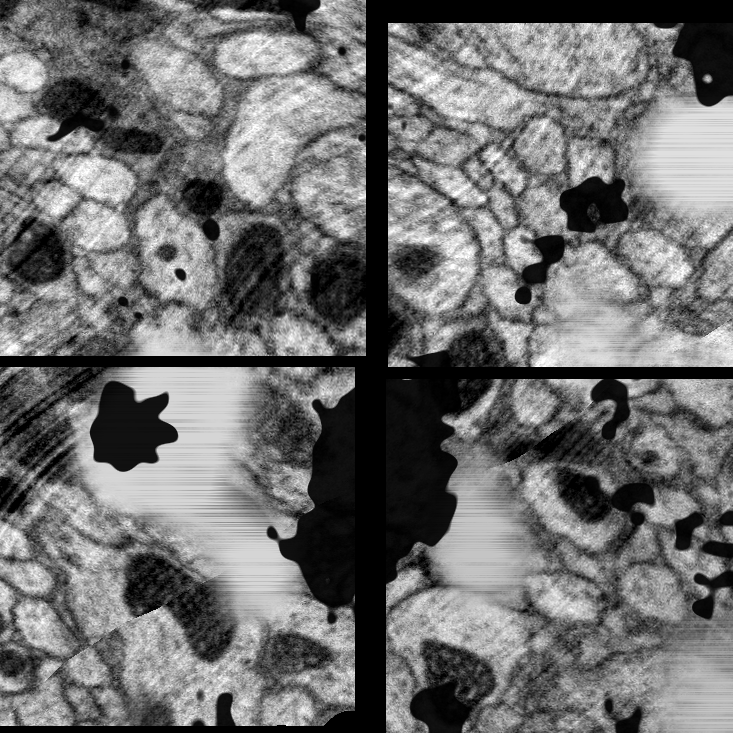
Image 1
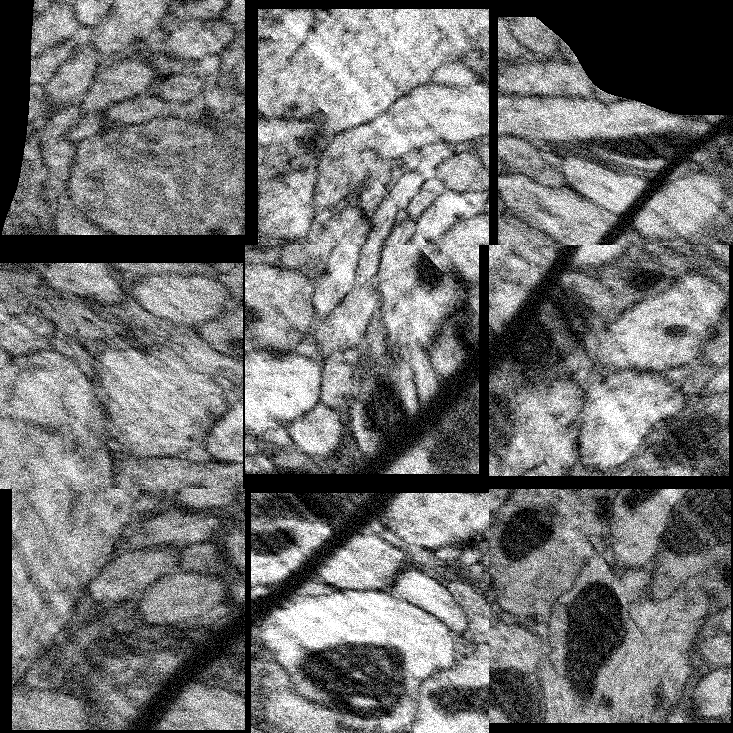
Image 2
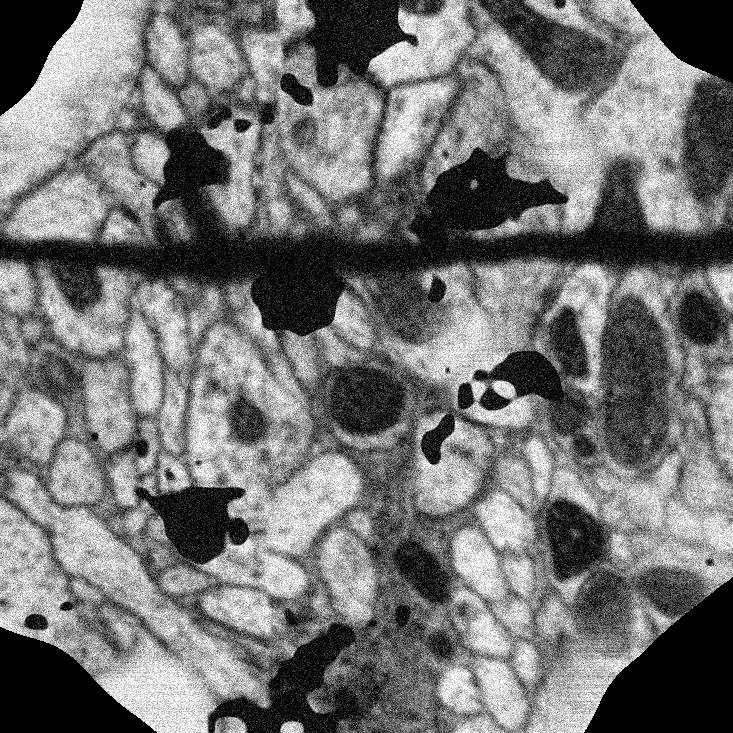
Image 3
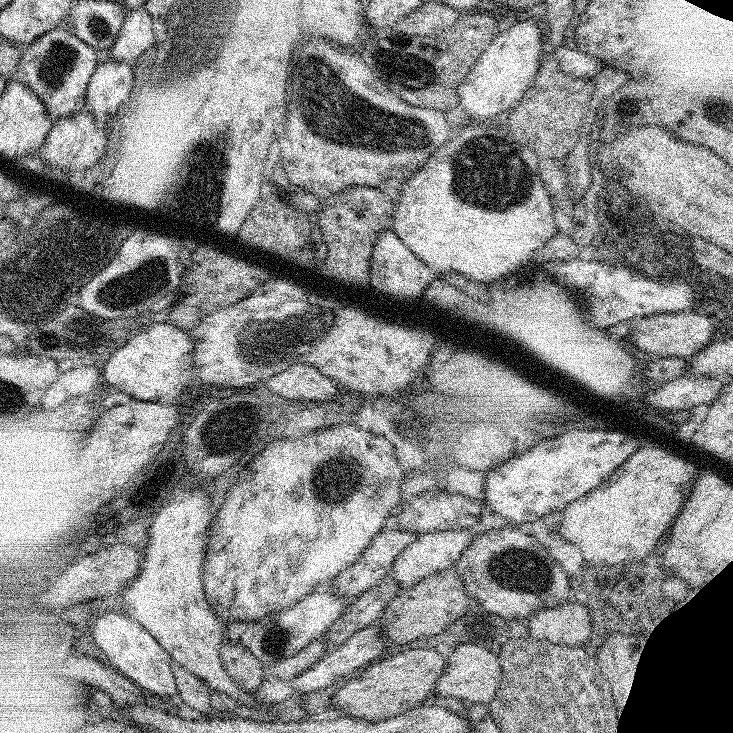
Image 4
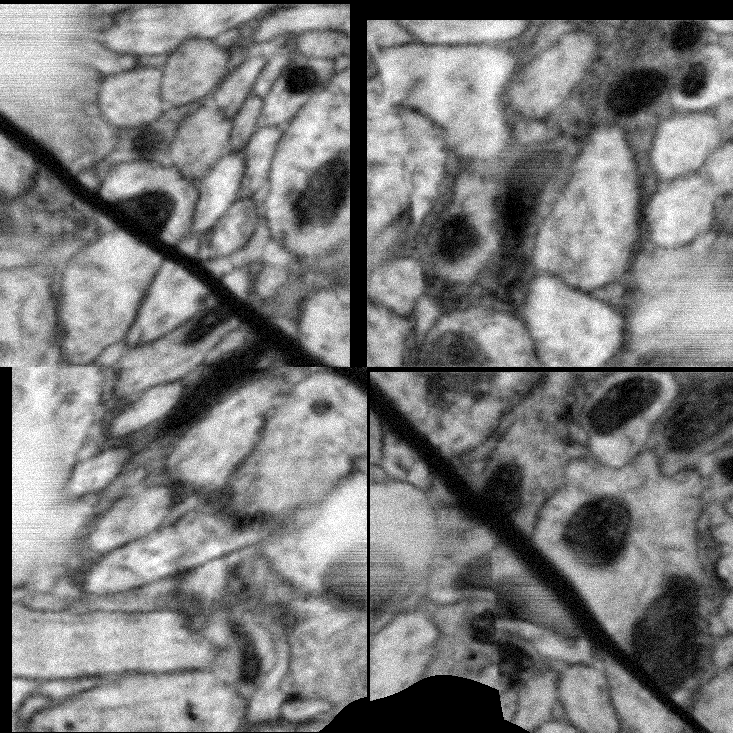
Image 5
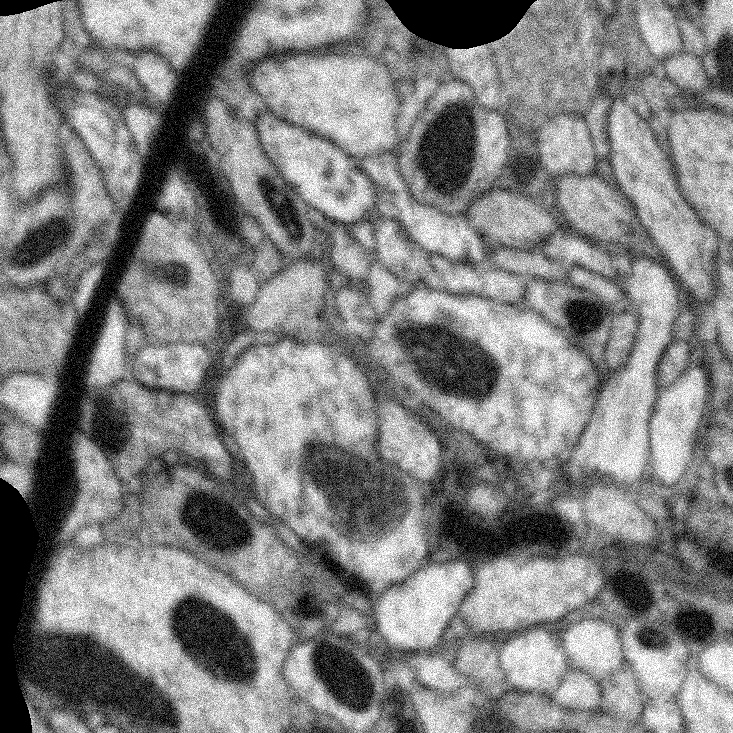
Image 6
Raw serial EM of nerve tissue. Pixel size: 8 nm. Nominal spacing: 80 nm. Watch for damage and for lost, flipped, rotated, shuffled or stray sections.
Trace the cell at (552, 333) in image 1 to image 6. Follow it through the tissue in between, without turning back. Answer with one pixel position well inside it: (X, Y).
(324, 177)

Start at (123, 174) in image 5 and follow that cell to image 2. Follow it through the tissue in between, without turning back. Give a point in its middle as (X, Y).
(271, 306)

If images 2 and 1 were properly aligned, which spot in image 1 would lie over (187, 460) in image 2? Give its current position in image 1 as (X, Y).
(674, 408)

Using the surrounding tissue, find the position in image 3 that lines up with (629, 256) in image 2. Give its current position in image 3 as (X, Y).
(370, 488)

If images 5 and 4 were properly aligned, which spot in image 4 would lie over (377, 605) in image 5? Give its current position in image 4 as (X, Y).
(489, 142)

